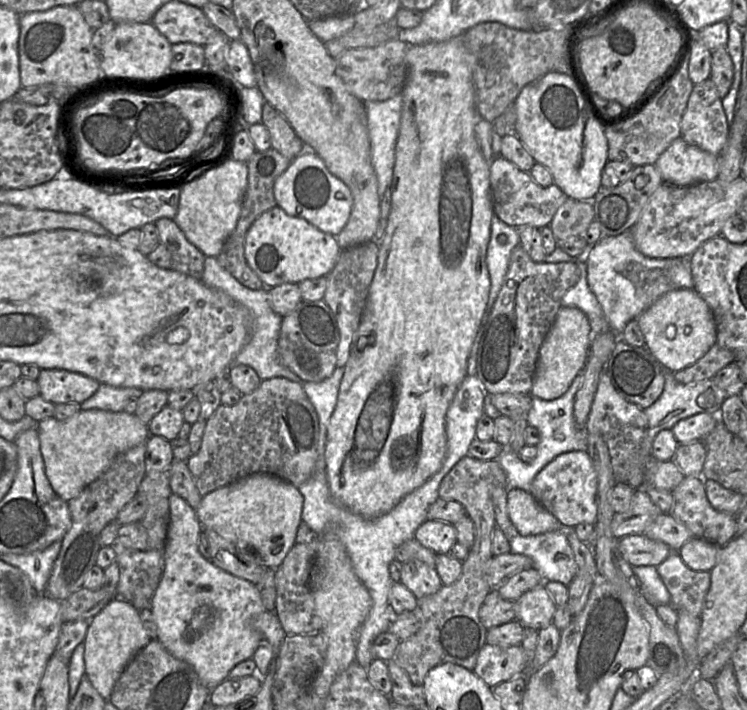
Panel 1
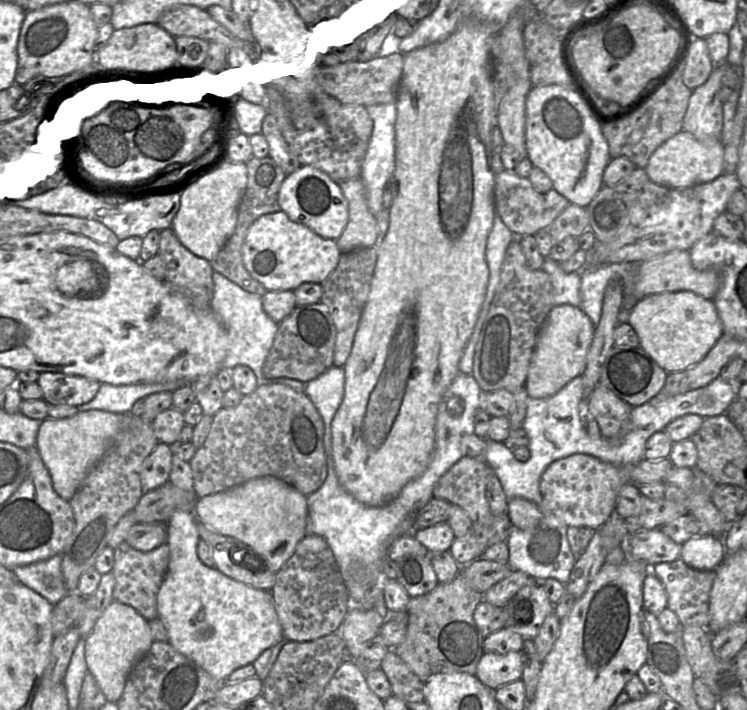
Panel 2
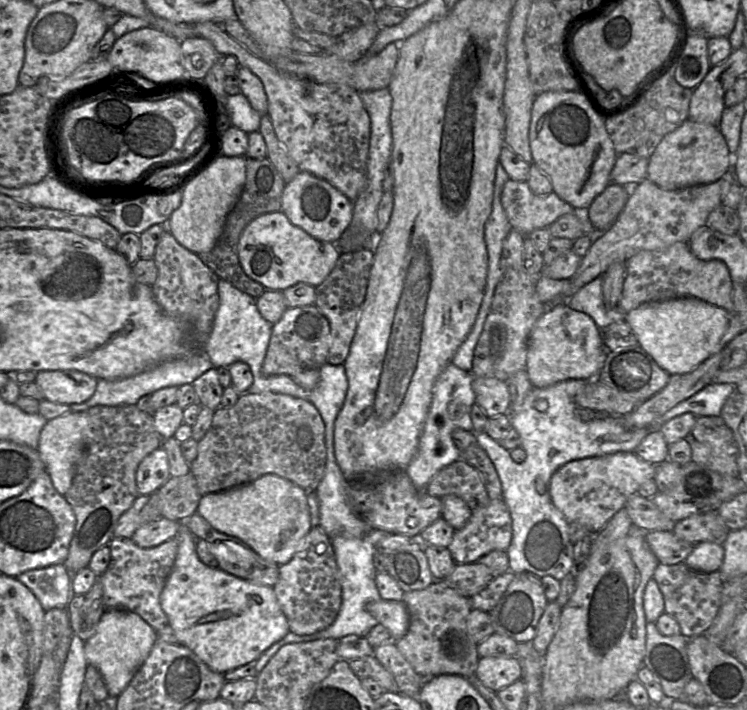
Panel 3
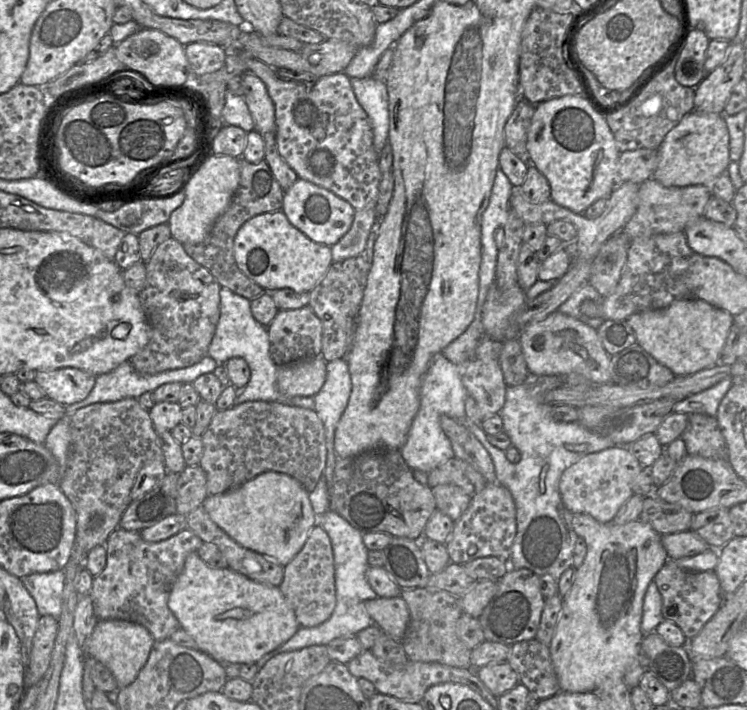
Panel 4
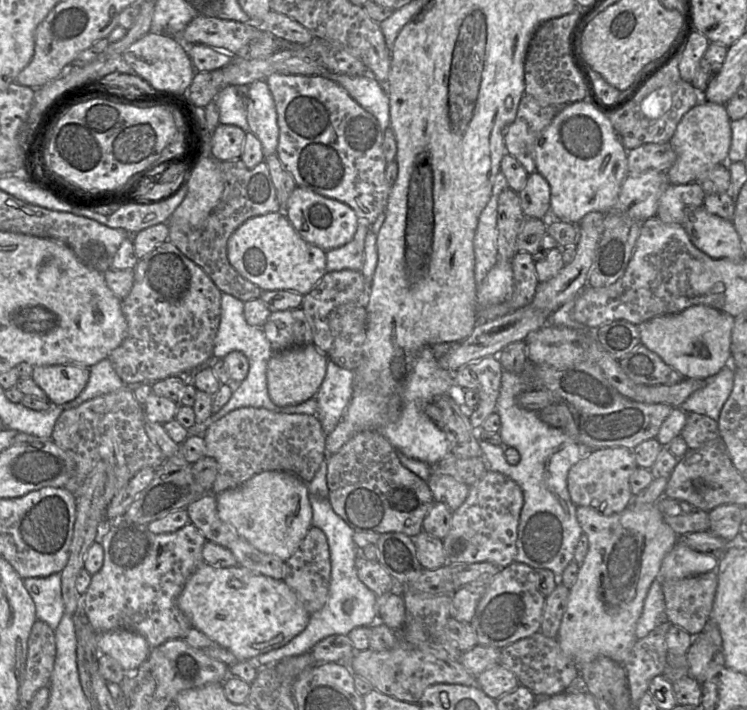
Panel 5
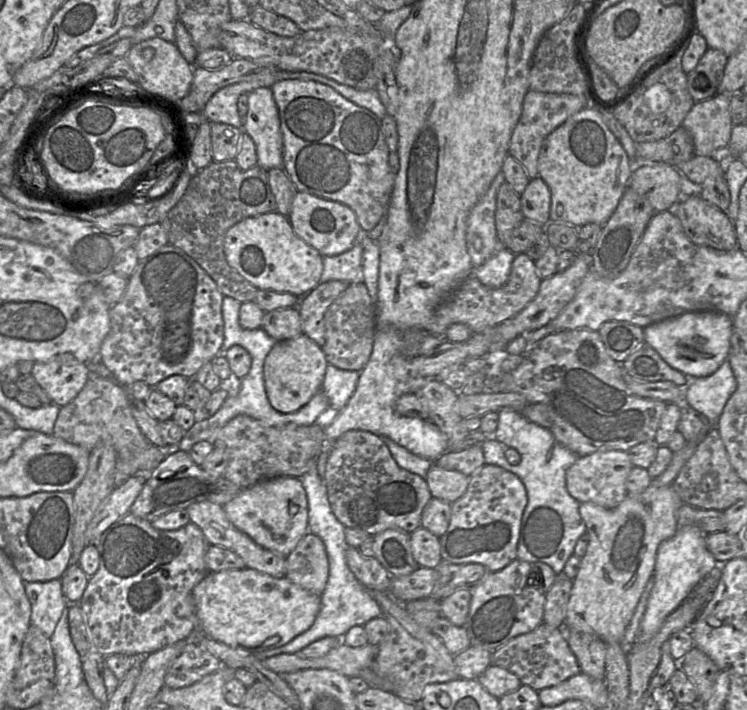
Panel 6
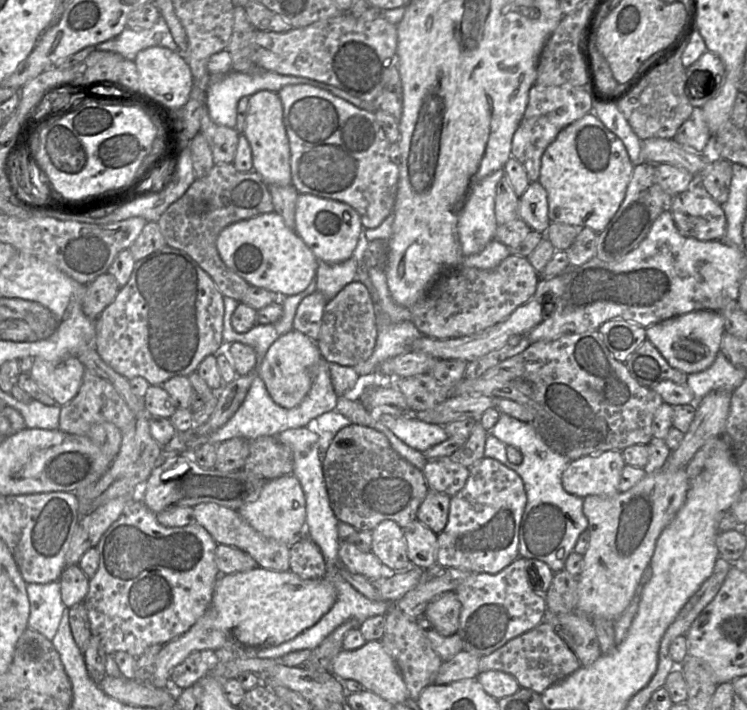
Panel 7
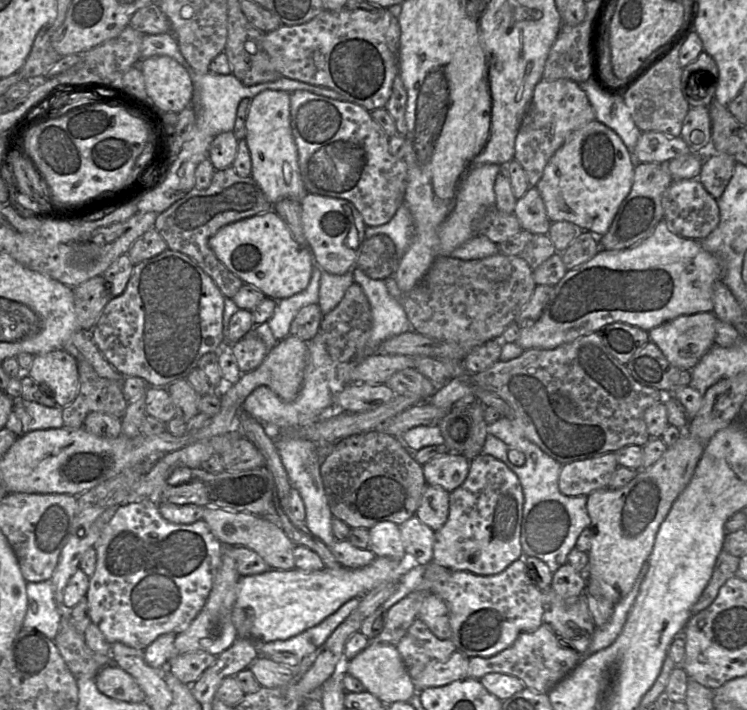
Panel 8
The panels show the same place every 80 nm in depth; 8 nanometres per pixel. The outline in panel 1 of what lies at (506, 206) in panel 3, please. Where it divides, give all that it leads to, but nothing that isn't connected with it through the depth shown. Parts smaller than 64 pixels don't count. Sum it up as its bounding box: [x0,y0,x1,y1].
[490,154,568,229]

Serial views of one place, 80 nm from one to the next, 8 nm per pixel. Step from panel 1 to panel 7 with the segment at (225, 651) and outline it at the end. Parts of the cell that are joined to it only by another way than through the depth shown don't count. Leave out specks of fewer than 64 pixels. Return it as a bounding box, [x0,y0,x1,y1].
[211,567,336,654]

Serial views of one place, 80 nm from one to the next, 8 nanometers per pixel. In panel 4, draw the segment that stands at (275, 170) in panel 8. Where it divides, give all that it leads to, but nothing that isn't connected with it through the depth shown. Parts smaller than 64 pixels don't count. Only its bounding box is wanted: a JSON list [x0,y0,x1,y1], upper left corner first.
[242,72,275,135]

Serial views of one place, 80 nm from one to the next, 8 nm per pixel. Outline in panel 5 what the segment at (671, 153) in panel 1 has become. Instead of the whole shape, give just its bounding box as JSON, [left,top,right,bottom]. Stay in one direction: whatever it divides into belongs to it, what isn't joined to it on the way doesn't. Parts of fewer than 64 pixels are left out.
[665,100,731,183]

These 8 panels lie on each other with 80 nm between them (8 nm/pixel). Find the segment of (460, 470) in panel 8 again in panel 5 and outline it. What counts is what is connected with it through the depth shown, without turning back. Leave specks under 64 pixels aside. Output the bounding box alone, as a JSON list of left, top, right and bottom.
[426,474,469,511]

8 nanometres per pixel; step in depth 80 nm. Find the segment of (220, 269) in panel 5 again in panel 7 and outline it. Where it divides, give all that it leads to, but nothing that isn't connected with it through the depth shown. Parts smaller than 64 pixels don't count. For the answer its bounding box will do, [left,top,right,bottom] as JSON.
[157,163,274,302]

